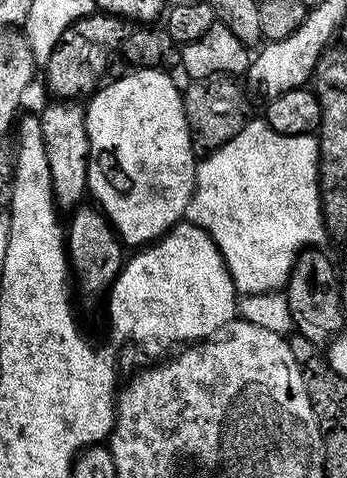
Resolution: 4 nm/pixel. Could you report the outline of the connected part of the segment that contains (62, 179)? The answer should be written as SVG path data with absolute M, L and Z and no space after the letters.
M51 101L39 115L41 137L45 137L45 157L49 157L49 177L60 212L70 213L84 202L89 169L89 137L87 136L87 113L79 101Z

